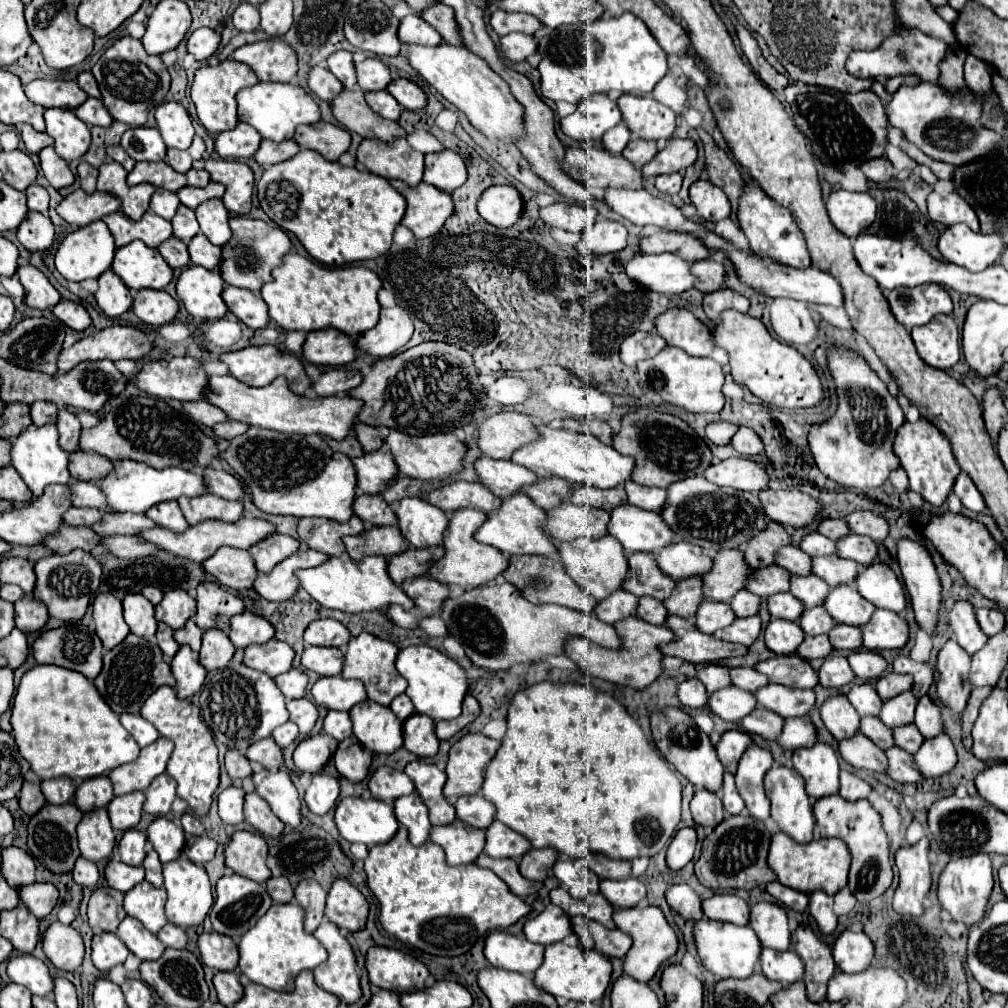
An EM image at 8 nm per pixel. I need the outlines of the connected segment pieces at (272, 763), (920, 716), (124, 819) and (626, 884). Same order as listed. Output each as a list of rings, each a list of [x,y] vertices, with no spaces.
[[[262,738],[256,744],[252,744],[246,752],[248,760],[258,762],[260,766],[268,768],[268,770],[276,770],[282,766],[282,748],[278,748],[278,744],[274,742],[274,738]]]
[[[922,696],[922,698],[918,700],[914,724],[916,724],[916,728],[922,732],[922,736],[926,736],[926,738],[938,736],[938,734],[942,732],[940,710],[938,710],[936,704],[932,704],[932,700],[930,700],[928,696]]]
[[[132,792],[124,796],[116,796],[106,808],[110,814],[110,822],[114,830],[130,830],[140,822],[144,806],[144,792]]]
[[[638,878],[602,880],[600,892],[614,908],[630,908],[646,898],[646,886]]]

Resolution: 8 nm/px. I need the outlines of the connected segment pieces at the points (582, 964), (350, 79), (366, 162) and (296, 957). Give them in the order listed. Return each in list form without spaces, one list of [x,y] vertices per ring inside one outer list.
[[[556,942],[546,946],[544,962],[534,972],[534,984],[556,998],[566,998],[576,1002],[596,1002],[604,996],[610,984],[610,974],[612,974],[612,964],[606,956],[602,956],[602,978],[600,976],[596,978],[590,972],[590,966],[586,962],[586,950],[582,946],[568,946],[564,942]]]
[[[338,50],[336,54],[328,56],[326,64],[328,64],[328,70],[344,84],[346,90],[352,90],[356,86],[356,70],[352,62],[352,52]]]
[[[398,138],[392,146],[380,140],[364,140],[358,148],[358,162],[388,180],[402,180],[410,186],[422,182],[424,154],[414,150],[404,138]]]
[[[296,902],[272,904],[272,908],[250,928],[240,944],[240,970],[256,984],[270,990],[294,992],[294,978],[302,970],[314,970],[318,964],[326,962],[326,948],[304,930],[304,910]]]

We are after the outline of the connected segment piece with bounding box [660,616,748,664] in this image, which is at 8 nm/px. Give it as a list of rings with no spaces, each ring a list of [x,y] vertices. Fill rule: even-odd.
[[[668,616],[666,626],[676,634],[674,642],[662,644],[660,652],[668,656],[678,656],[692,664],[710,664],[732,656],[744,656],[748,652],[742,644],[730,644],[724,640],[718,640],[712,634],[702,634],[694,624],[686,618]]]

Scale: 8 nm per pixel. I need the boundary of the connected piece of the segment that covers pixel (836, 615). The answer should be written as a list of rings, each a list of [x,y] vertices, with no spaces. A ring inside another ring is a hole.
[[[840,584],[836,588],[830,588],[824,600],[824,608],[836,622],[850,626],[864,626],[870,620],[872,612],[876,610],[850,584]]]

